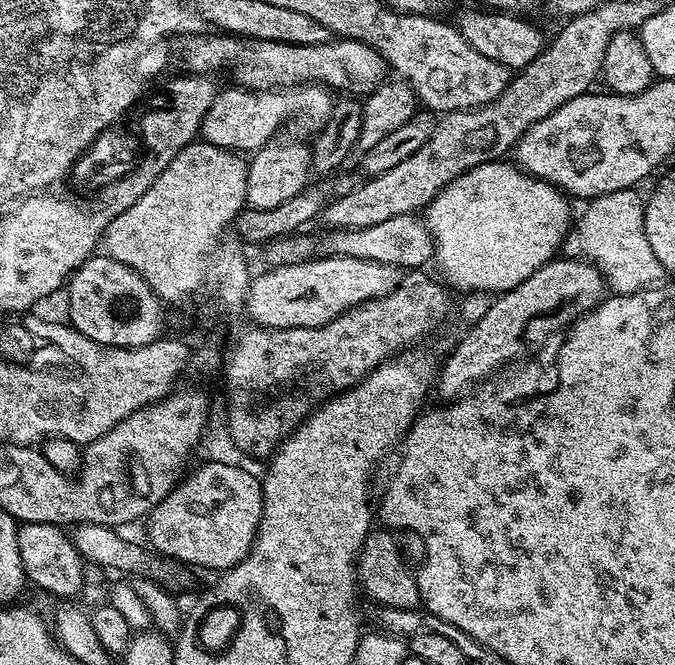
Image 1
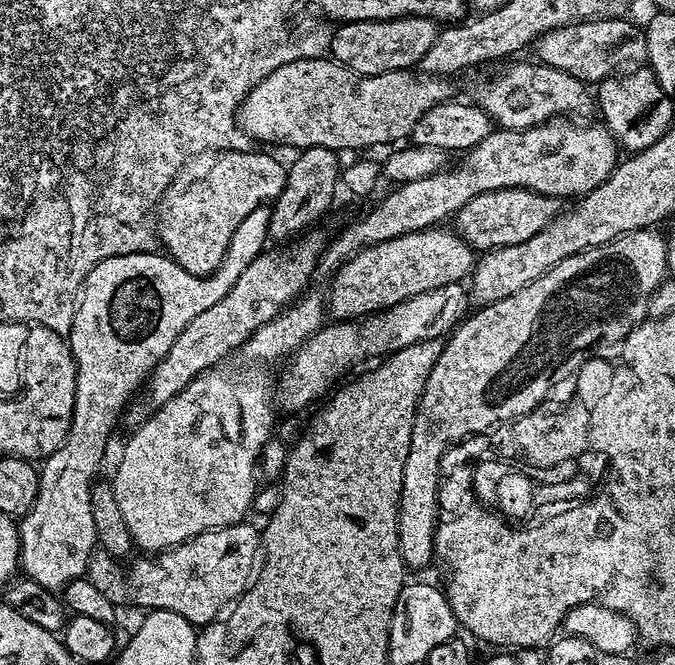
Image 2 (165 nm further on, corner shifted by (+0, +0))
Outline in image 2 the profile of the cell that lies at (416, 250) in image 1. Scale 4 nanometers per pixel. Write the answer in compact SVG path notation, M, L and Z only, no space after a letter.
M503 188L480 192L454 213L455 231L477 253L483 254L493 248L516 246L534 238L555 216L562 211L561 201L554 196L543 196L529 188Z

